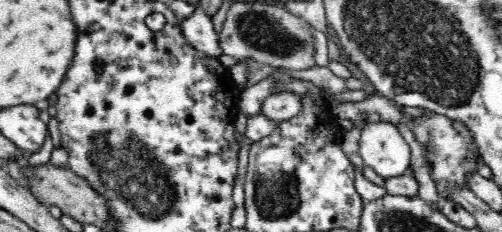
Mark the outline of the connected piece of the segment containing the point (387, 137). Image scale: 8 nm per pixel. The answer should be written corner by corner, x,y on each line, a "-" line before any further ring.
390,120
364,121
359,147
364,163
382,178
409,171
409,145

